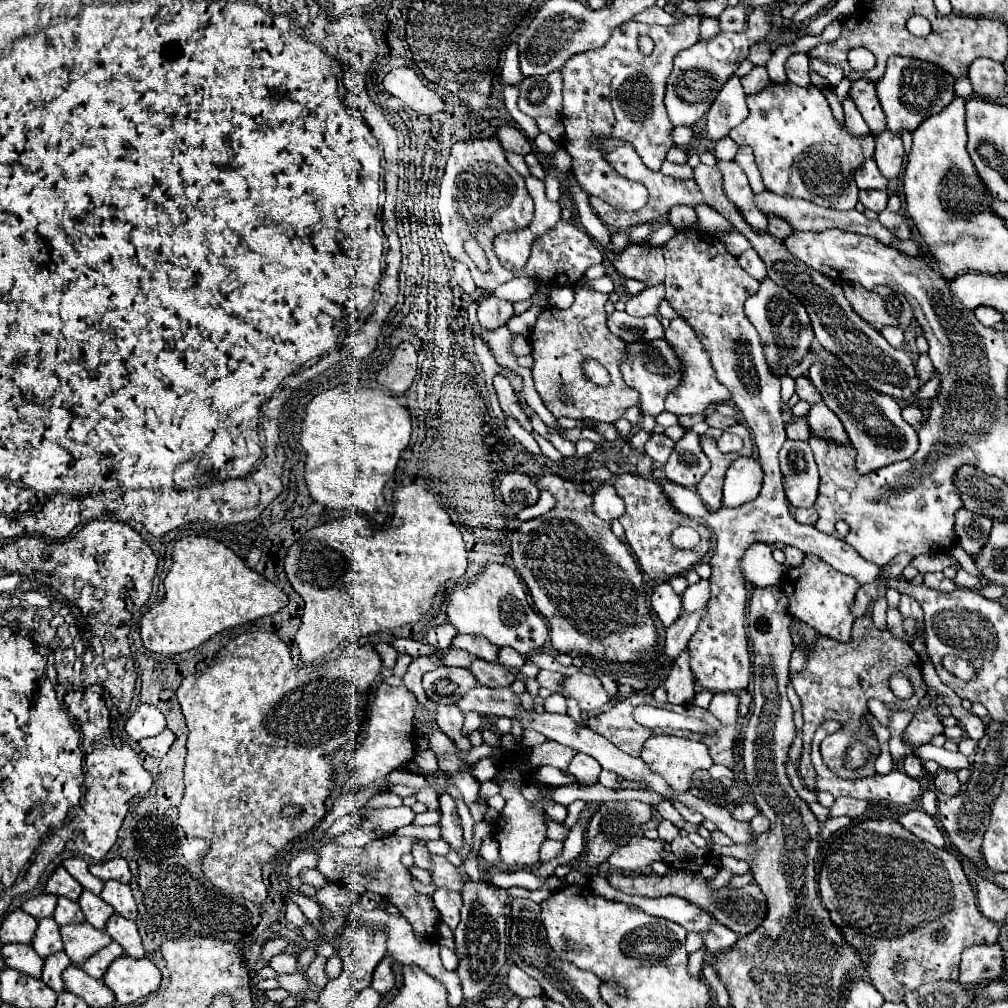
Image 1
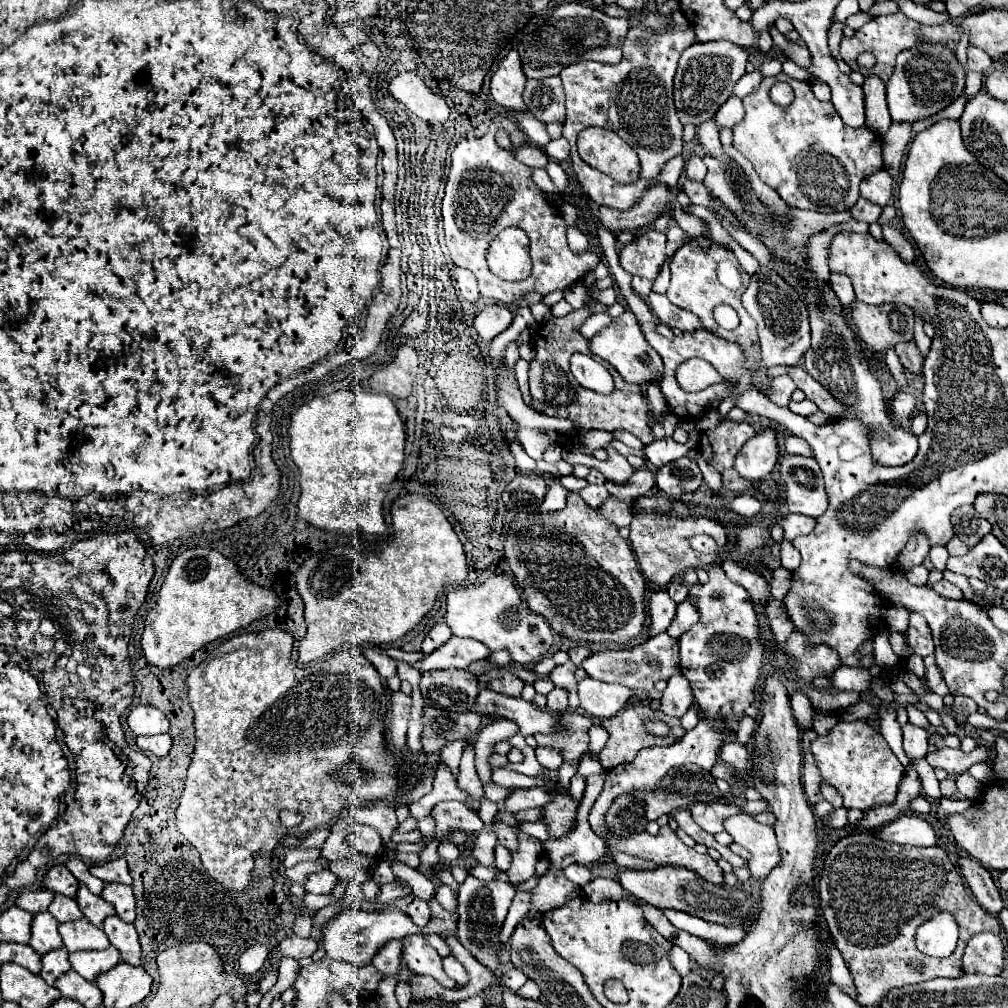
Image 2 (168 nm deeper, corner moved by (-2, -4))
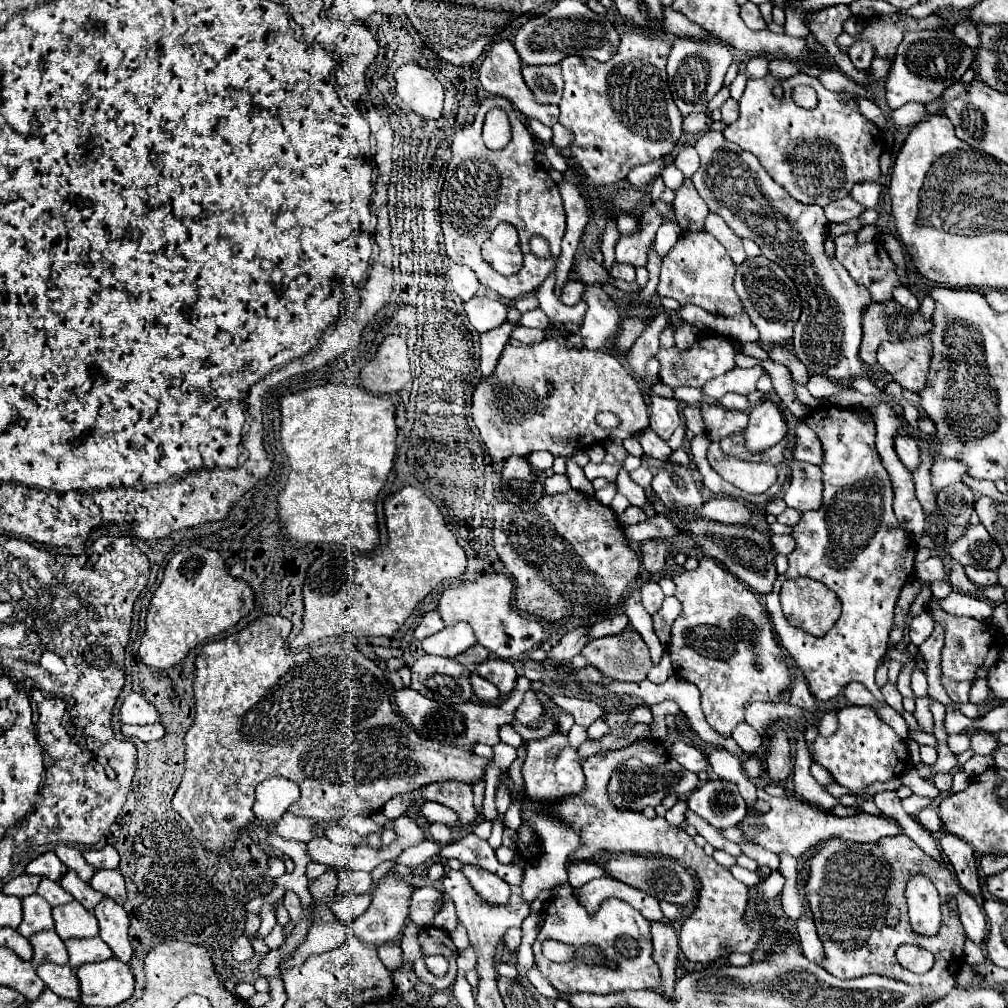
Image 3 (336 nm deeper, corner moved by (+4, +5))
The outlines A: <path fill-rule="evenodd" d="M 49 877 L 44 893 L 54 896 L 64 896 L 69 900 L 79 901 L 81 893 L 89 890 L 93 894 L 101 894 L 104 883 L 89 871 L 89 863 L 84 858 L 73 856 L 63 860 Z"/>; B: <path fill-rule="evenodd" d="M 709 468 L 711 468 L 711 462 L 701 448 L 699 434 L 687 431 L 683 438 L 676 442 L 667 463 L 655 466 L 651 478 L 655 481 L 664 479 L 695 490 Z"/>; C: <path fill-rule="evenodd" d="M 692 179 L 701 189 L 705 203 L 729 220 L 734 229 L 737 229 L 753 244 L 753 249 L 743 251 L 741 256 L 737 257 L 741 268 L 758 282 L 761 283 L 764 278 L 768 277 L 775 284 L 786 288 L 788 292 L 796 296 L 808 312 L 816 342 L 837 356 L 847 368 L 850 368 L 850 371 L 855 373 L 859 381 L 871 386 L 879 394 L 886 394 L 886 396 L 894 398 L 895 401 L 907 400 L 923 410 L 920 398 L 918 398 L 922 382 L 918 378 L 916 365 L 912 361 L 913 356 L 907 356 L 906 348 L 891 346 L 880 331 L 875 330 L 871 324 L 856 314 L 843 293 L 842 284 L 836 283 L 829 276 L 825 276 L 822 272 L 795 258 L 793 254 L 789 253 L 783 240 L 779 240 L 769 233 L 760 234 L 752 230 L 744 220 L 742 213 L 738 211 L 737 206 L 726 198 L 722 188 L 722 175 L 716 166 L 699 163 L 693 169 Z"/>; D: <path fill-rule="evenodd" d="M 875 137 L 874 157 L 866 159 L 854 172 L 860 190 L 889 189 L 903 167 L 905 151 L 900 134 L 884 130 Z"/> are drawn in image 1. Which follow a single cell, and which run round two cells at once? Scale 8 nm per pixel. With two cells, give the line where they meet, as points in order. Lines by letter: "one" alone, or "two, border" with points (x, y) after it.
A: two, border (63, 865), (64, 869), (84, 889)
B: one
C: two, border (754, 248), (756, 254), (764, 263), (767, 276)
D: two, border (874, 157), (878, 170), (892, 182)

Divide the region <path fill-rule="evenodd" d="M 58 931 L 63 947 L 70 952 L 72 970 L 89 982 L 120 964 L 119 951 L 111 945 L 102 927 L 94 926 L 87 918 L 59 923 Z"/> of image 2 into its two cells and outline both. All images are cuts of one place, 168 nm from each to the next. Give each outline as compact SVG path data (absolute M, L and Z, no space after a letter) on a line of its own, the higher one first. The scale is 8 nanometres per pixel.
M87 918L59 923L58 931L62 936L63 947L70 953L79 950L105 950L111 945L102 927L94 926Z
M110 945L105 950L79 950L69 953L68 960L74 972L89 982L94 982L99 974L104 974L120 964L121 956L117 948Z

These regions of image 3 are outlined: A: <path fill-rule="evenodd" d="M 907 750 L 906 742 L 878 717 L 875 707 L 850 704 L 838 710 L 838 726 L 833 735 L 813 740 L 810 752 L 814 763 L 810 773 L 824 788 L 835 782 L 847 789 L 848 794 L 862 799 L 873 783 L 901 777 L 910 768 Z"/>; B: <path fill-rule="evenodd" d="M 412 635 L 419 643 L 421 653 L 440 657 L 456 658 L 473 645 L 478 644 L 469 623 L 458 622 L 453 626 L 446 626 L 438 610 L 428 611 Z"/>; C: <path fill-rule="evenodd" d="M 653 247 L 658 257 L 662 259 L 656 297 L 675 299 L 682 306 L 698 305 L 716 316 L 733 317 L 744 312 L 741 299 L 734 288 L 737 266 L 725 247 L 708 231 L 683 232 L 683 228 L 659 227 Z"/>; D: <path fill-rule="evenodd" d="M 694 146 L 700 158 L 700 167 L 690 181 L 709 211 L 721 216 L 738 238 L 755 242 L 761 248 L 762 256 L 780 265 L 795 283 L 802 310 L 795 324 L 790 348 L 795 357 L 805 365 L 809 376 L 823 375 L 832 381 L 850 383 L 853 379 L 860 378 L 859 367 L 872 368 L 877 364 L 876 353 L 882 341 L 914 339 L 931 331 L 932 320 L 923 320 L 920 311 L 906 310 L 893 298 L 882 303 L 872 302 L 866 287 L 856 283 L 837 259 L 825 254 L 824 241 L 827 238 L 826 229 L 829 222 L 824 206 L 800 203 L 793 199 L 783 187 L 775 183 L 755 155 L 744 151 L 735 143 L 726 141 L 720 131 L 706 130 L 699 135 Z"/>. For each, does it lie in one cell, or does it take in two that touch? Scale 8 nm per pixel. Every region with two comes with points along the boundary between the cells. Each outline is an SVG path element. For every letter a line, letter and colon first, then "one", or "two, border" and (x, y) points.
A: two, border (814, 763), (820, 764), (834, 781)
B: two, border (445, 626), (431, 634), (418, 642)
C: two, border (684, 232), (673, 246), (663, 259)
D: two, border (872, 302), (861, 312), (860, 316), (861, 342), (858, 356), (867, 367)

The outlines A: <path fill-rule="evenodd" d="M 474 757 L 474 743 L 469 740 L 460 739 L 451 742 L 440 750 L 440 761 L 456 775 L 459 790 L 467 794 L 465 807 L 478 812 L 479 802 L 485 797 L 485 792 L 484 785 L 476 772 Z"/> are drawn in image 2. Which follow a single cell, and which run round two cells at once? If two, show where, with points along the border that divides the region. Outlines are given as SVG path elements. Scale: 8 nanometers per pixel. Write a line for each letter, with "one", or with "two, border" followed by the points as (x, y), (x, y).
A: two, border (469, 741), (463, 749), (458, 763), (458, 772), (455, 774)

